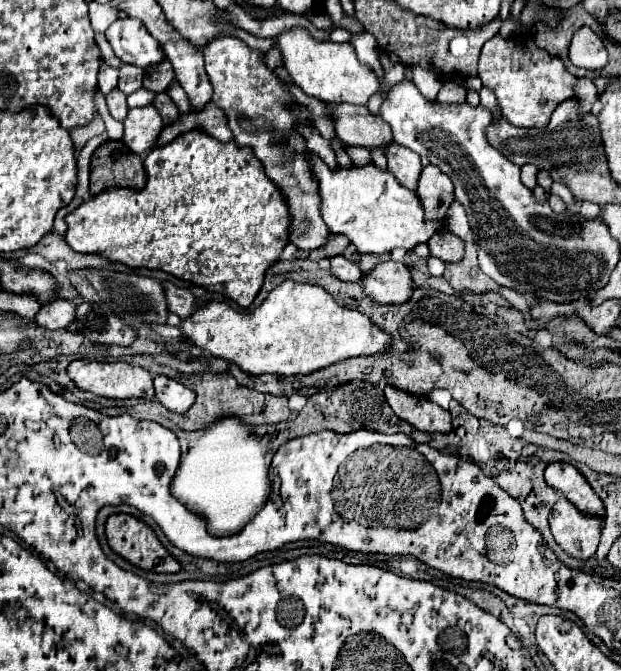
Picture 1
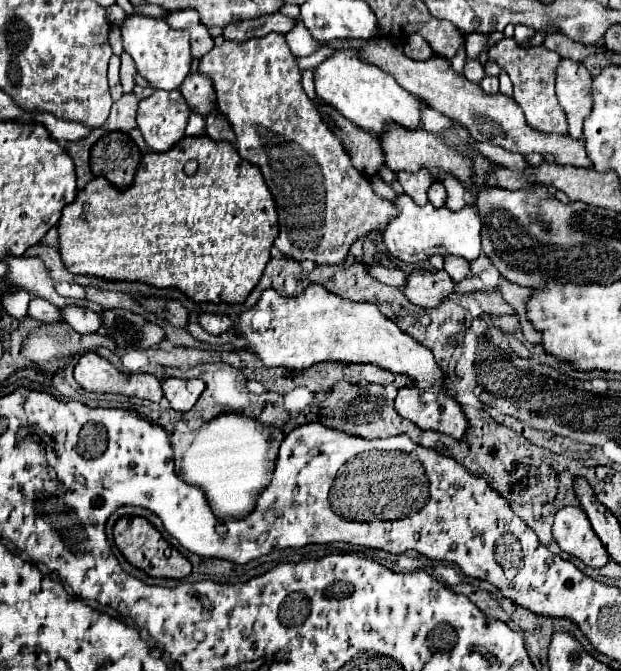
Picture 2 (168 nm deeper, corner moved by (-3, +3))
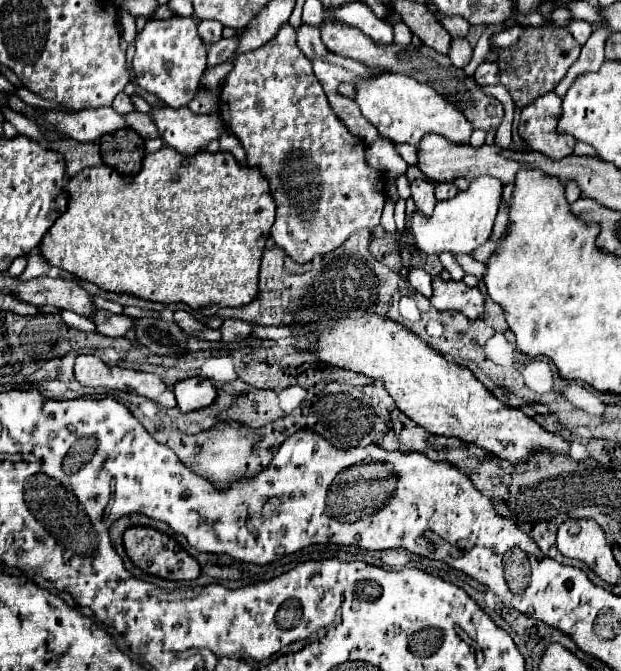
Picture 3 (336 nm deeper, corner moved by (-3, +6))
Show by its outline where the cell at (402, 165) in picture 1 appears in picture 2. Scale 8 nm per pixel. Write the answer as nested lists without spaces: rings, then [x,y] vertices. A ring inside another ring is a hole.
[[[401,170],[397,174],[397,180],[403,186],[405,194],[409,194],[417,204],[421,204],[421,206],[427,204],[427,190],[429,190],[429,186],[433,182],[433,178],[431,178],[429,172],[417,170],[417,174],[409,174],[409,172]]]

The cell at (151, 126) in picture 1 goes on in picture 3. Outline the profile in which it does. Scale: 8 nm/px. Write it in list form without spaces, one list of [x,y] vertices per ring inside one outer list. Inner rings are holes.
[[[155,107],[151,117],[159,127],[163,143],[183,155],[205,151],[207,145],[219,139],[225,131],[225,123],[219,113],[197,115],[187,107]]]

